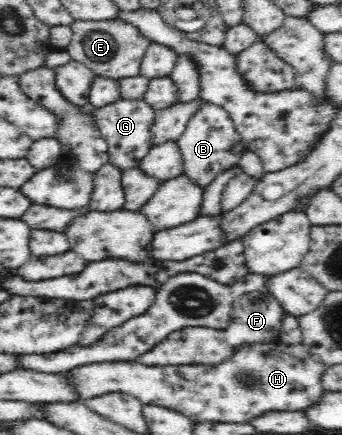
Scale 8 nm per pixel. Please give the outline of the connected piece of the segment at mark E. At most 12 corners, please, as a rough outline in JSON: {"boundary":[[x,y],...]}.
{"boundary":[[117,18],[74,20],[65,50],[95,76],[139,75],[151,42]]}

